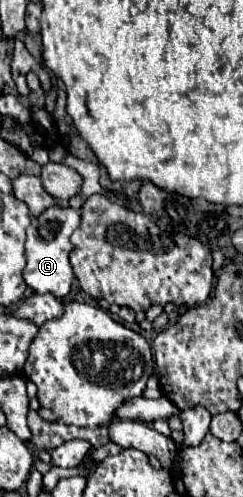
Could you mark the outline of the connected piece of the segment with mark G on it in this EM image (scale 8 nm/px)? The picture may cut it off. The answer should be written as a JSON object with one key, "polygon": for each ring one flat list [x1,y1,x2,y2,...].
{"polygon":[[49,207,39,217,31,219,31,225,27,229,27,241,25,241,27,265,23,269,23,279,25,285,31,287,35,293,39,295,51,293,59,299,63,299,69,293,73,281,73,269,69,263,69,253,73,245,69,237,79,227,79,221,81,221,79,211,71,207]]}

